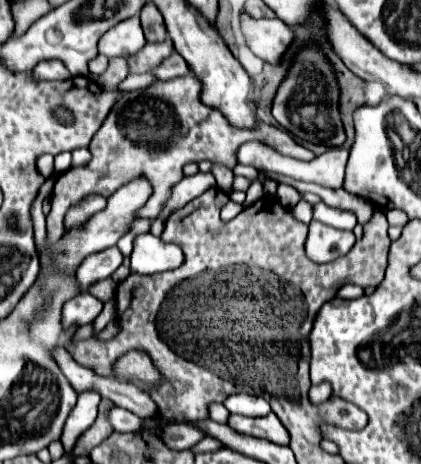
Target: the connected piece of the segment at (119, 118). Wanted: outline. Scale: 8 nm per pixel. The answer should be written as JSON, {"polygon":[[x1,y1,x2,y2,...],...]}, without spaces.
{"polygon":[[192,74,174,78,170,82,152,84,146,90,124,92,90,142,92,160,86,166,70,168,58,176,52,190,52,210,46,216,46,246,60,240,64,230,64,214,72,204,88,194,102,194,108,198,112,192,116,192,116,188,142,174,152,182,154,192,138,214,140,218,156,218,172,196,172,188,184,178,182,168,188,162,210,160,232,170,238,164,236,148,250,140,258,140,290,158,314,158,314,154,296,144,286,130,270,126,262,120,256,120,254,128,232,126,220,110,202,104,200,92,202,84]]}

